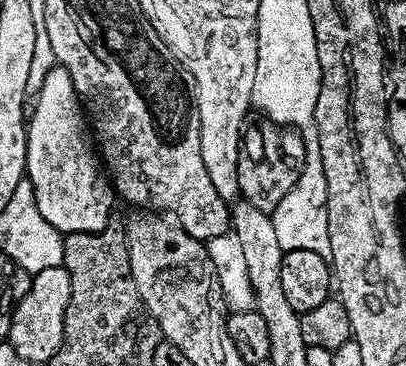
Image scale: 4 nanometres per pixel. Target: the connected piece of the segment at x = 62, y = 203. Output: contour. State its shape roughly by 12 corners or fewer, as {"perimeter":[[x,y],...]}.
{"perimeter":[[48,70],[26,129],[36,206],[99,232],[116,193],[72,74]]}

